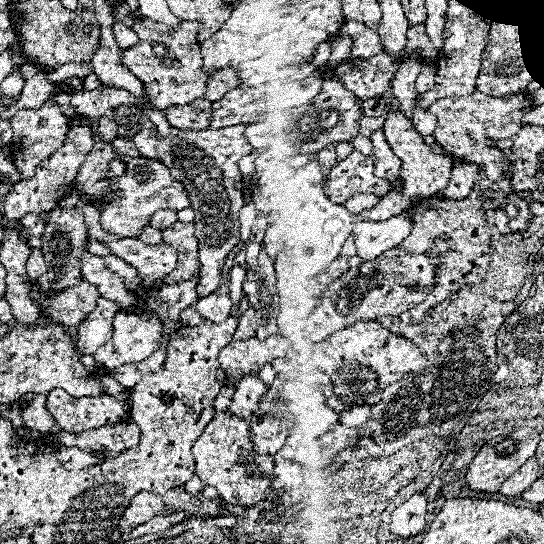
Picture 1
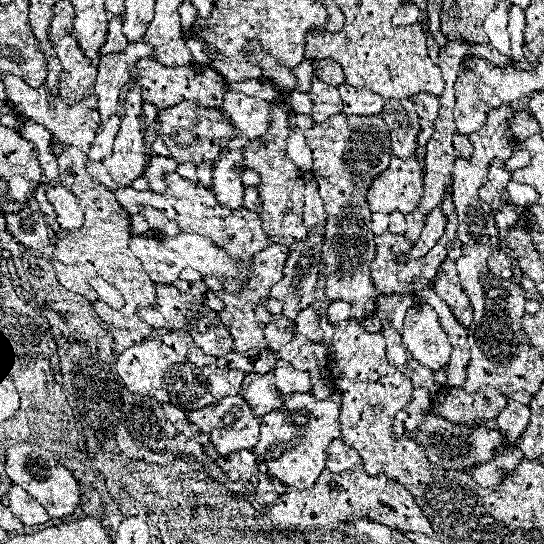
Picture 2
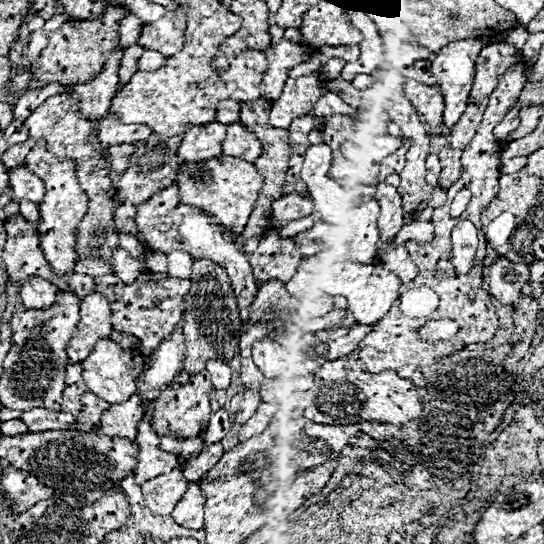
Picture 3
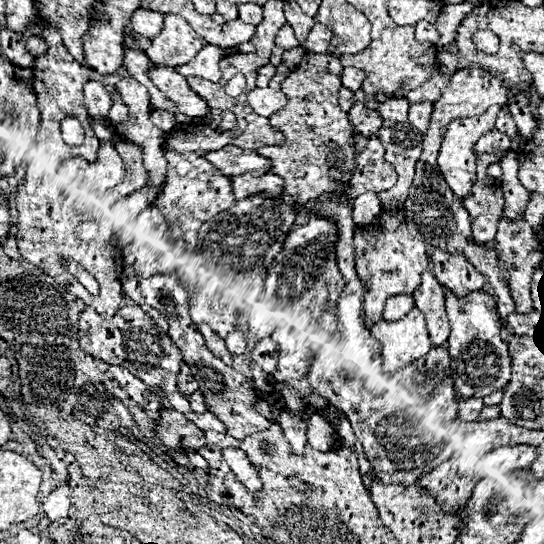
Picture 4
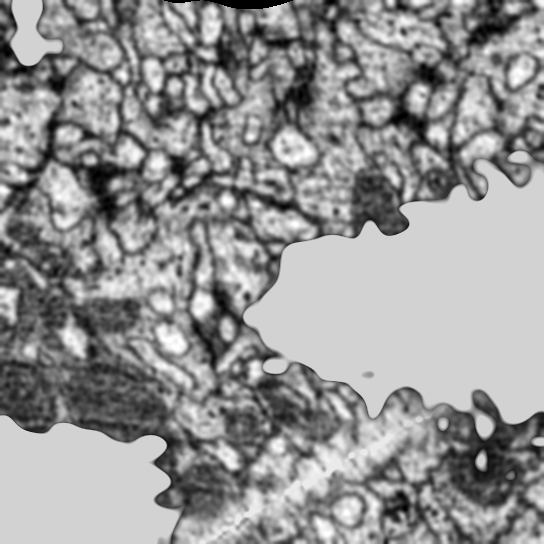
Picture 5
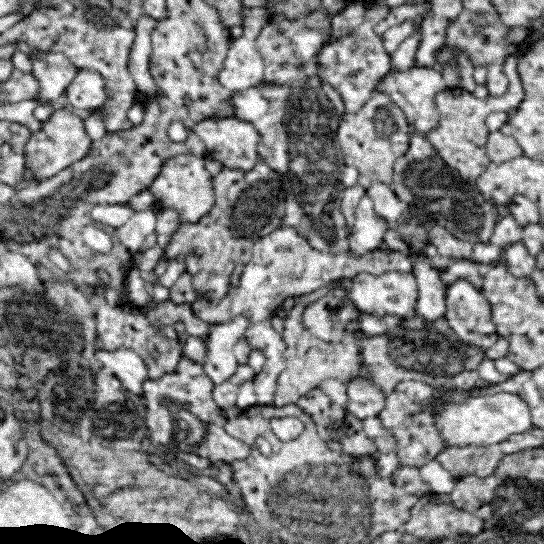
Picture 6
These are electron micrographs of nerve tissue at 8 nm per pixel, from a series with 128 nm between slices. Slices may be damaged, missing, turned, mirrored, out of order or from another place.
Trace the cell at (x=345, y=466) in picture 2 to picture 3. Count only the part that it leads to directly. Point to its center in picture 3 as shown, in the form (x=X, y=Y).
(x=189, y=514)

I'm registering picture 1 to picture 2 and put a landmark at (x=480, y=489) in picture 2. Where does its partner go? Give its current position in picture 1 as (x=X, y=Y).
(x=68, y=488)

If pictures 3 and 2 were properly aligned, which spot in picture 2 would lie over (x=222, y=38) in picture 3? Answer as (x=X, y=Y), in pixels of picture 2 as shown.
(x=344, y=0)

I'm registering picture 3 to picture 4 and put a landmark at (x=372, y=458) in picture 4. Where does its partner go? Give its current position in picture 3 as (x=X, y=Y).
(x=113, y=492)

